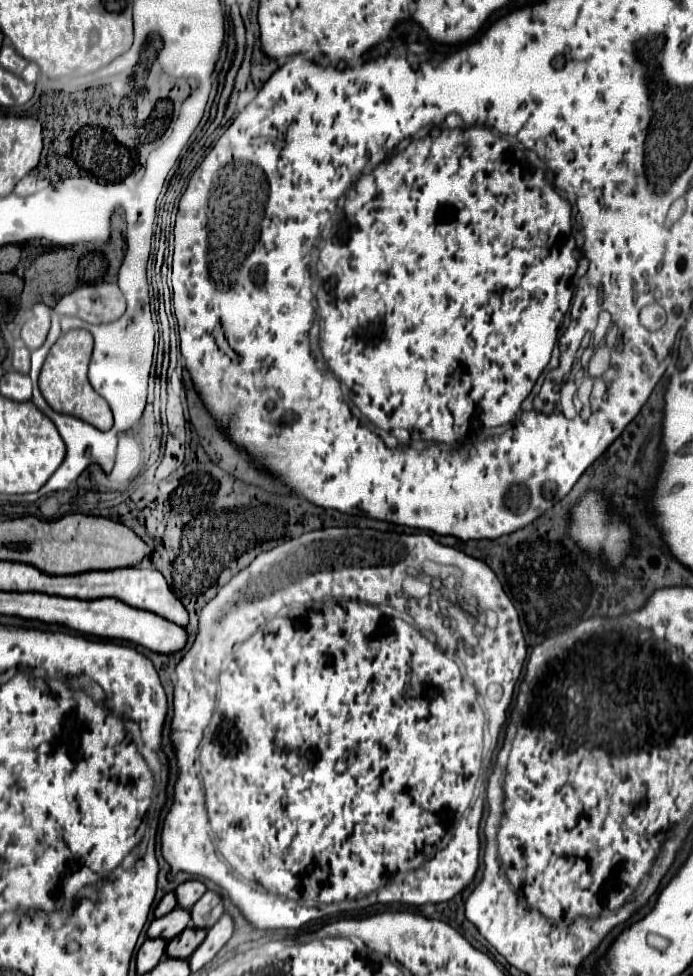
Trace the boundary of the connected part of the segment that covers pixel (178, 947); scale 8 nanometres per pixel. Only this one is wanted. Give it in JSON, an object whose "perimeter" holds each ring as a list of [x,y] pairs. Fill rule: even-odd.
{"perimeter":[[[186,927],[180,935],[176,935],[174,939],[168,941],[166,945],[166,957],[176,957],[176,959],[188,959],[196,945],[200,945],[206,937],[206,931],[204,929],[192,929],[192,927]]]}

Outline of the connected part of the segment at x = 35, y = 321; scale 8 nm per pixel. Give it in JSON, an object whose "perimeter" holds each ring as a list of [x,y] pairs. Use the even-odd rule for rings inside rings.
{"perimeter":[[[36,303],[34,305],[34,315],[22,325],[20,337],[22,337],[24,345],[30,351],[34,351],[46,341],[48,329],[50,329],[50,307],[46,307],[44,303]]]}

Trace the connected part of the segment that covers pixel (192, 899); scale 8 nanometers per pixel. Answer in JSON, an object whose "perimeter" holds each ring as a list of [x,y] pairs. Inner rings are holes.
{"perimeter":[[[186,881],[186,883],[178,885],[178,889],[176,889],[178,907],[190,909],[204,893],[206,893],[206,887],[202,881]]]}

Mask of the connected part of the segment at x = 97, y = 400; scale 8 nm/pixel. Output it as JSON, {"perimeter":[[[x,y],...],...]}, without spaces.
{"perimeter":[[[72,329],[64,335],[60,335],[60,339],[52,345],[52,349],[42,365],[38,385],[40,385],[44,399],[48,401],[48,405],[54,411],[74,415],[74,417],[94,425],[100,431],[108,431],[112,427],[112,411],[110,411],[108,403],[92,389],[92,385],[88,383],[88,377],[86,377],[90,355],[92,355],[92,335],[86,329]]]}

